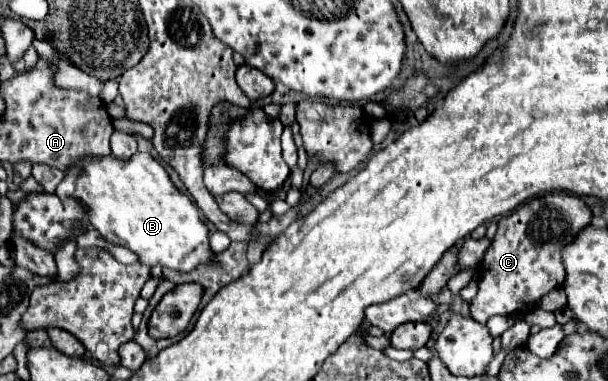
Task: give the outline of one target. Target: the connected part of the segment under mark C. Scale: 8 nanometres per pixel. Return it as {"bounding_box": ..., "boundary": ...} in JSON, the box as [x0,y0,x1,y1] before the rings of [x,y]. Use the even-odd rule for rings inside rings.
{"bounding_box":[469,192,591,324],"boundary":[[[567,192],[533,198],[509,216],[503,216],[481,264],[479,292],[469,302],[471,318],[485,324],[494,315],[512,315],[516,311],[522,315],[533,310],[545,294],[563,284],[561,248],[587,224],[591,224],[591,210],[581,198]]]}

